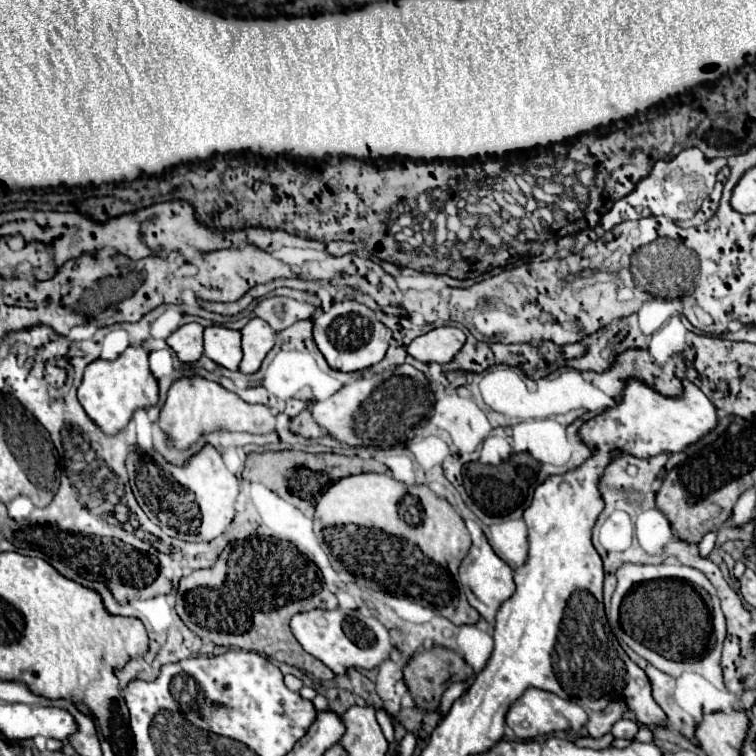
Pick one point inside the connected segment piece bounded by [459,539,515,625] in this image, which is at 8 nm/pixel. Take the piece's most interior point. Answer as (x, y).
(487, 580)

